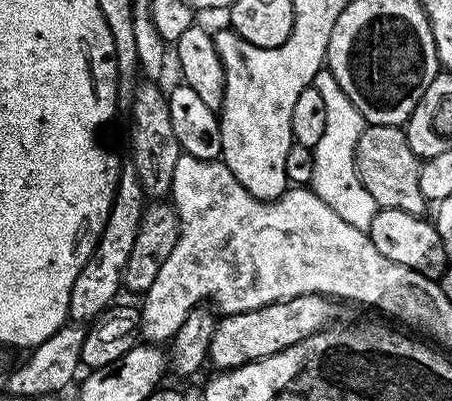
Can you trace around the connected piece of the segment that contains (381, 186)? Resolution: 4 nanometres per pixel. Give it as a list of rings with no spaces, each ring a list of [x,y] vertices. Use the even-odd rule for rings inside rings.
[[[367,124],[357,141],[356,168],[360,179],[379,208],[404,210],[410,214],[426,215],[429,203],[421,192],[419,169],[421,160],[411,151],[403,126],[373,126]]]

